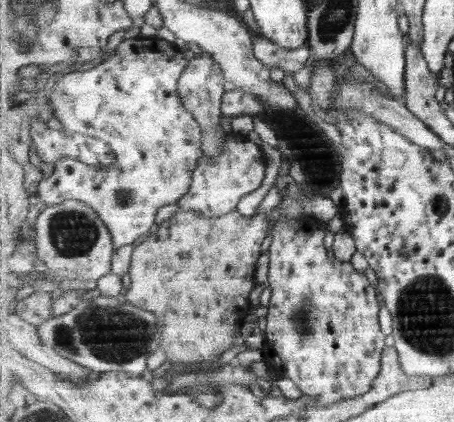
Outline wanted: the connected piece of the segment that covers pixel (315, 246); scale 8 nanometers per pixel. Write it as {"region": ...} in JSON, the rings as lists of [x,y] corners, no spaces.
{"region":[[[283,214],[283,218],[280,218],[280,221],[273,222],[271,228],[270,235],[273,241],[268,250],[269,269],[267,281],[271,289],[271,297],[268,304],[268,315],[266,316],[267,326],[266,333],[264,334],[266,350],[264,350],[264,354],[273,357],[266,358],[266,362],[274,367],[280,376],[291,379],[302,392],[303,396],[310,397],[311,400],[314,400],[320,406],[366,394],[373,388],[374,379],[381,374],[382,357],[387,347],[386,334],[380,330],[380,322],[378,322],[380,304],[378,304],[378,298],[376,298],[376,288],[372,286],[372,282],[366,278],[364,273],[355,269],[355,266],[351,262],[346,262],[346,264],[340,260],[332,262],[328,258],[326,248],[324,248],[324,228],[320,228],[322,226],[321,221],[312,220],[312,217],[308,216],[308,220],[304,217],[304,220],[300,224],[292,224],[292,222],[294,222],[294,218]]]}

